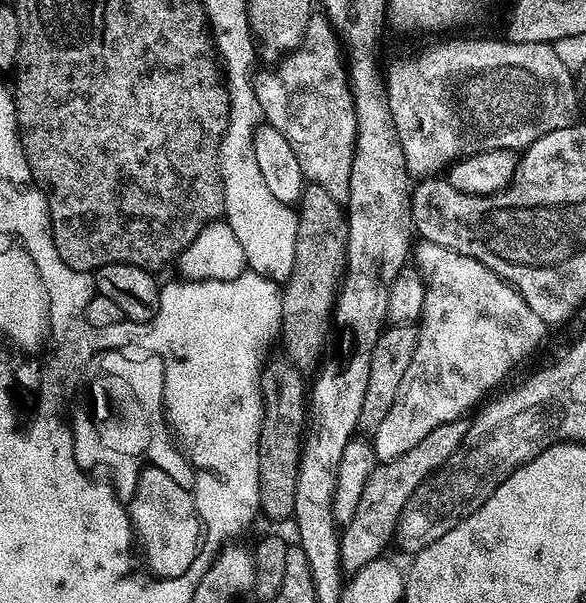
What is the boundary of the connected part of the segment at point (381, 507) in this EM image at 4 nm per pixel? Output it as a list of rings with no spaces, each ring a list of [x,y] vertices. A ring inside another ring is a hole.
[[[464,418],[439,425],[439,429],[431,429],[431,433],[427,433],[427,437],[423,437],[415,449],[407,449],[407,453],[399,457],[378,462],[367,477],[367,485],[363,485],[363,497],[359,497],[355,517],[344,524],[339,535],[342,572],[352,573],[363,569],[367,561],[375,561],[386,554],[385,546],[394,542],[397,522],[408,499],[425,478],[437,471],[461,447],[466,426]]]

